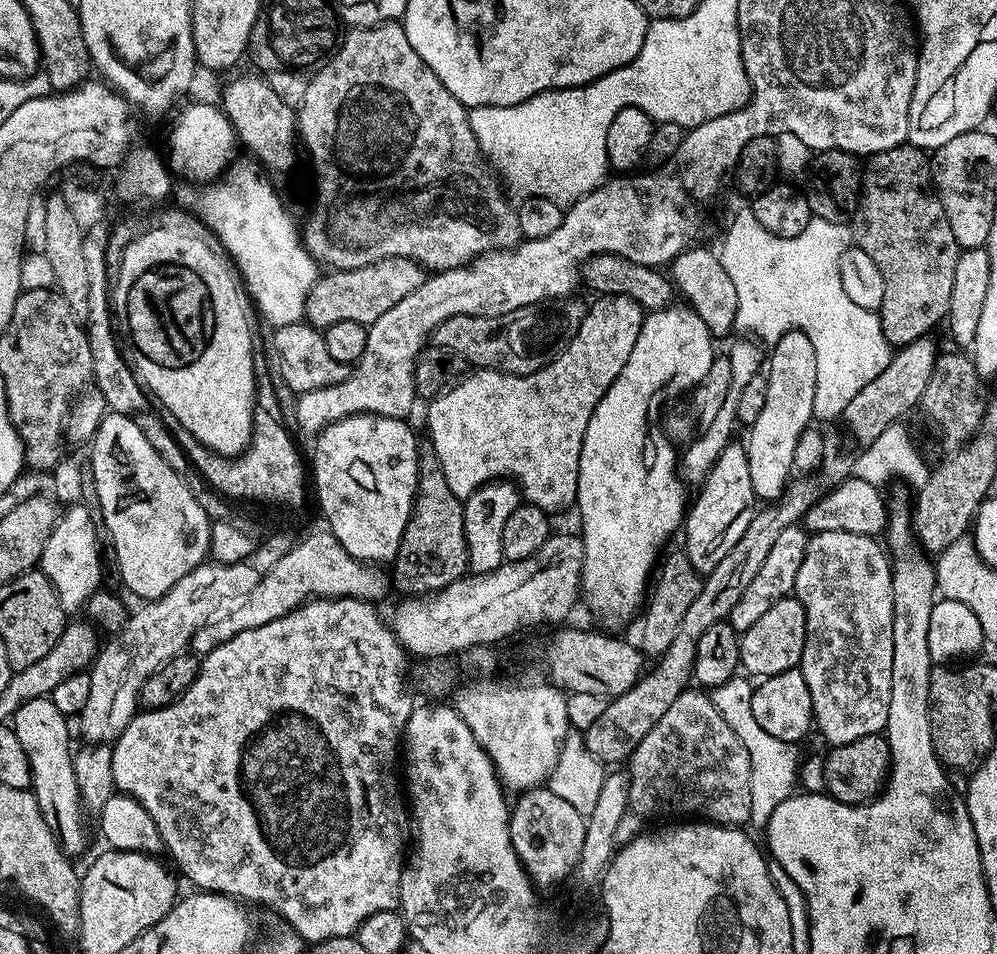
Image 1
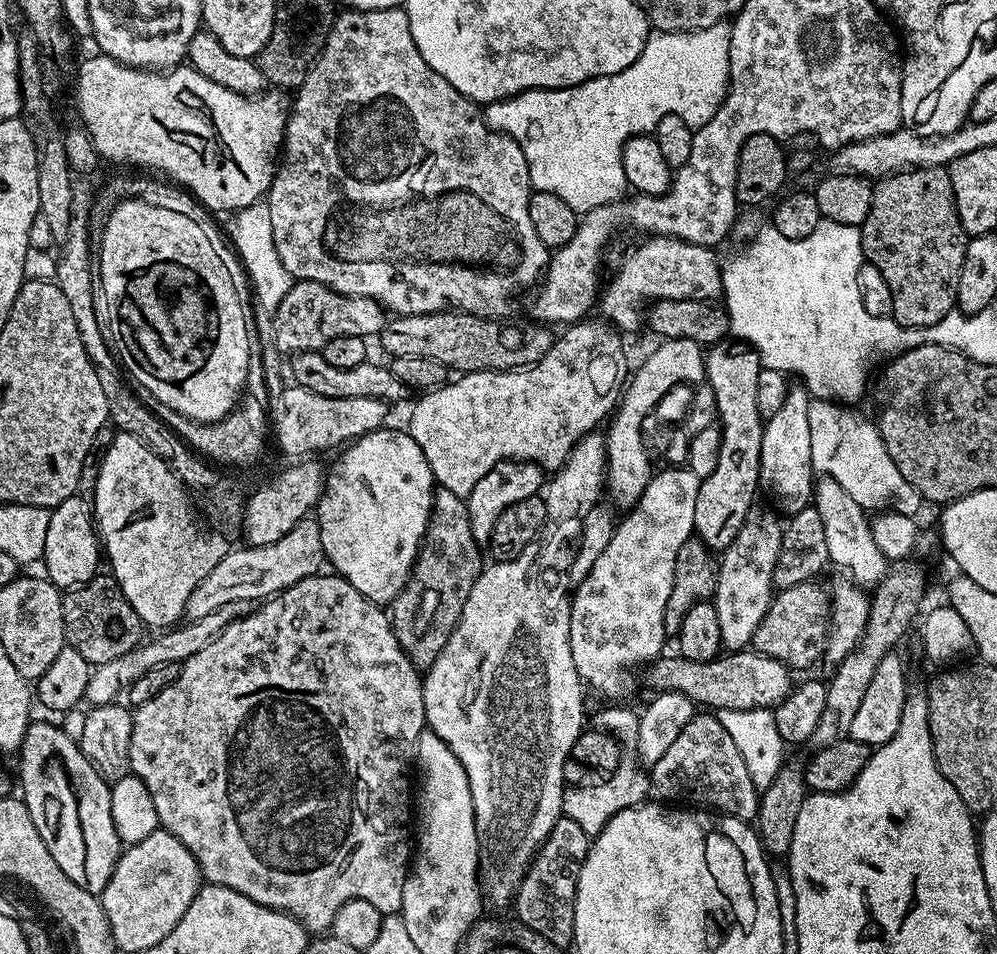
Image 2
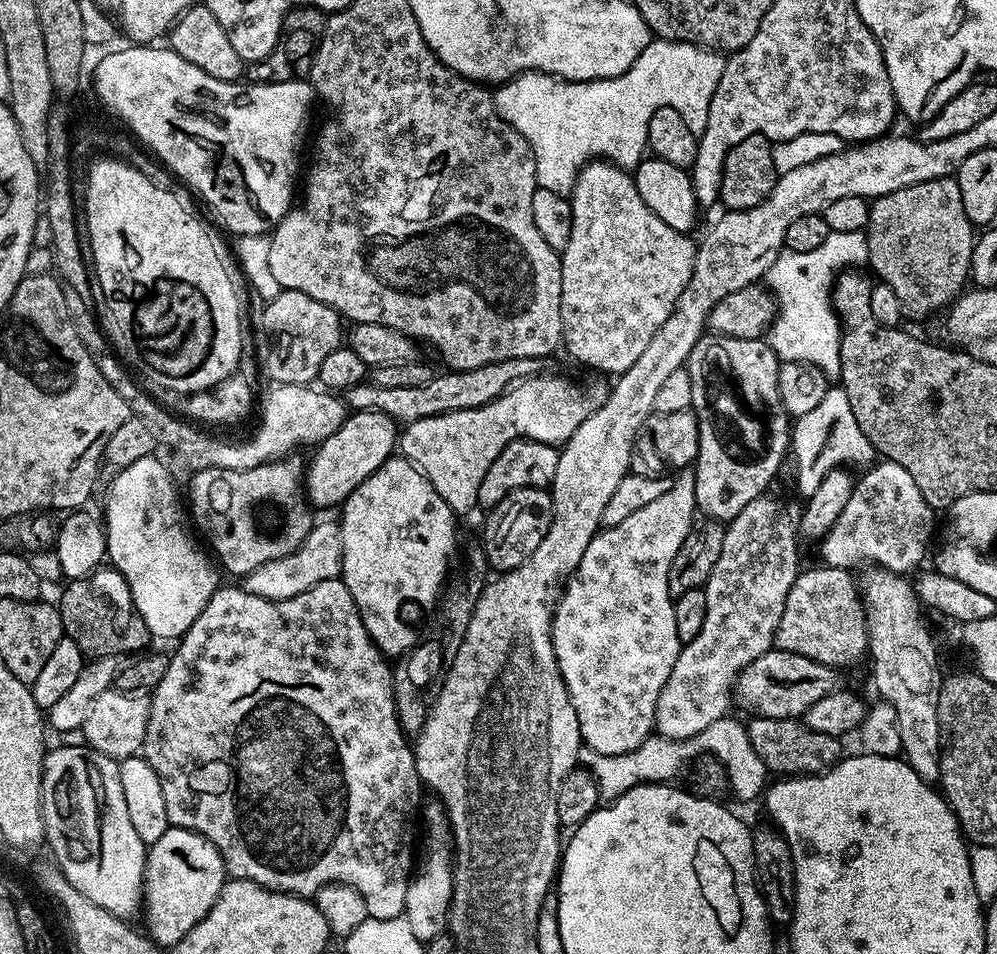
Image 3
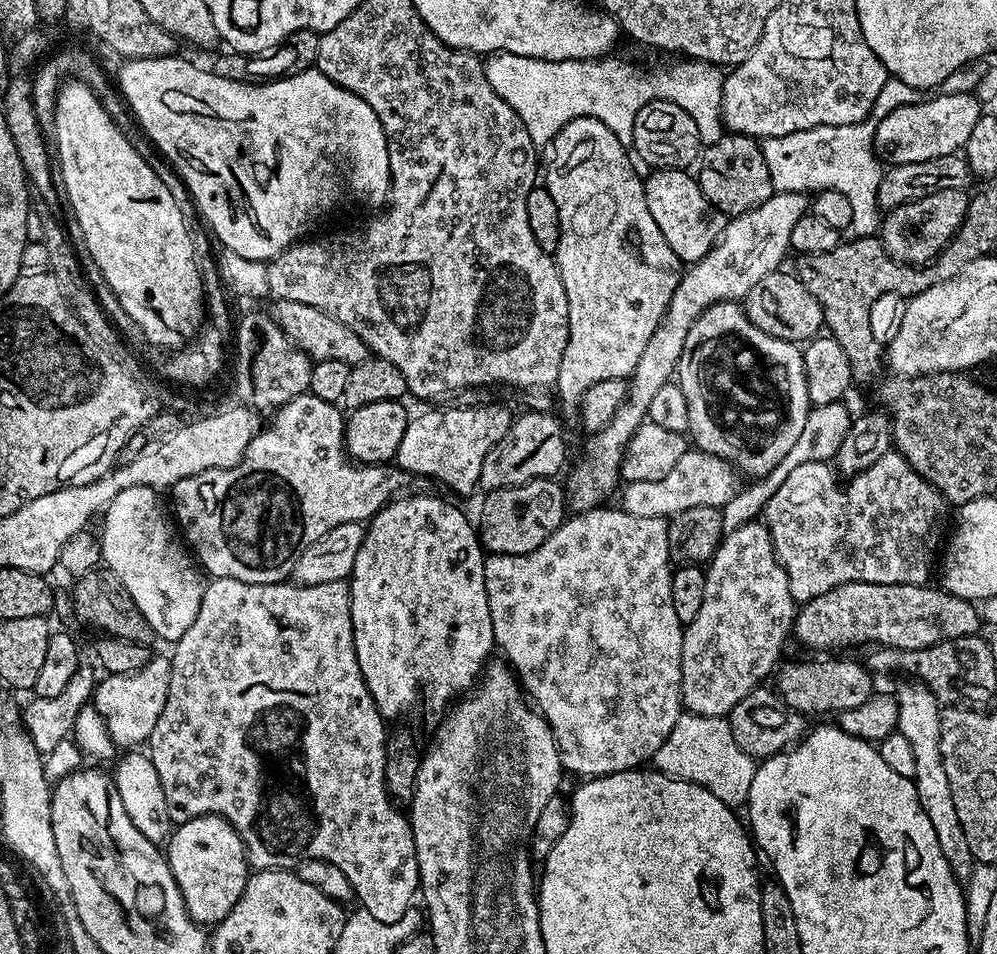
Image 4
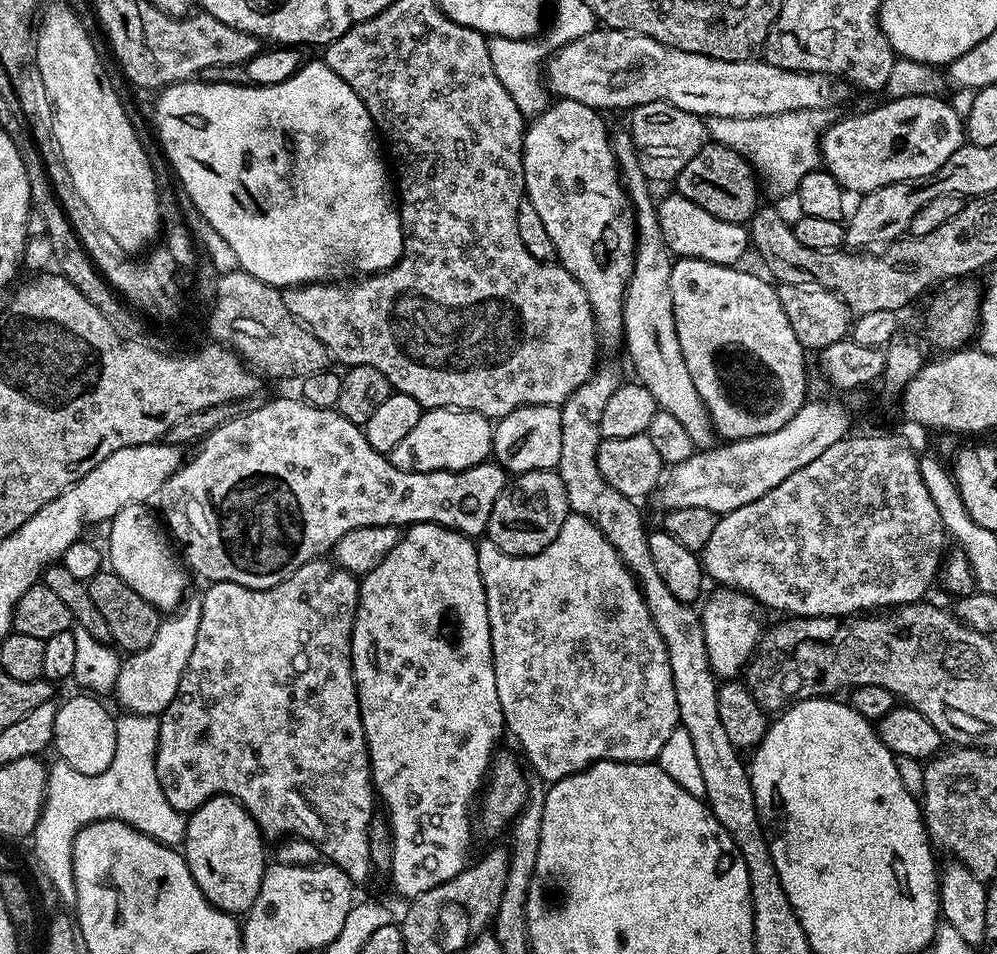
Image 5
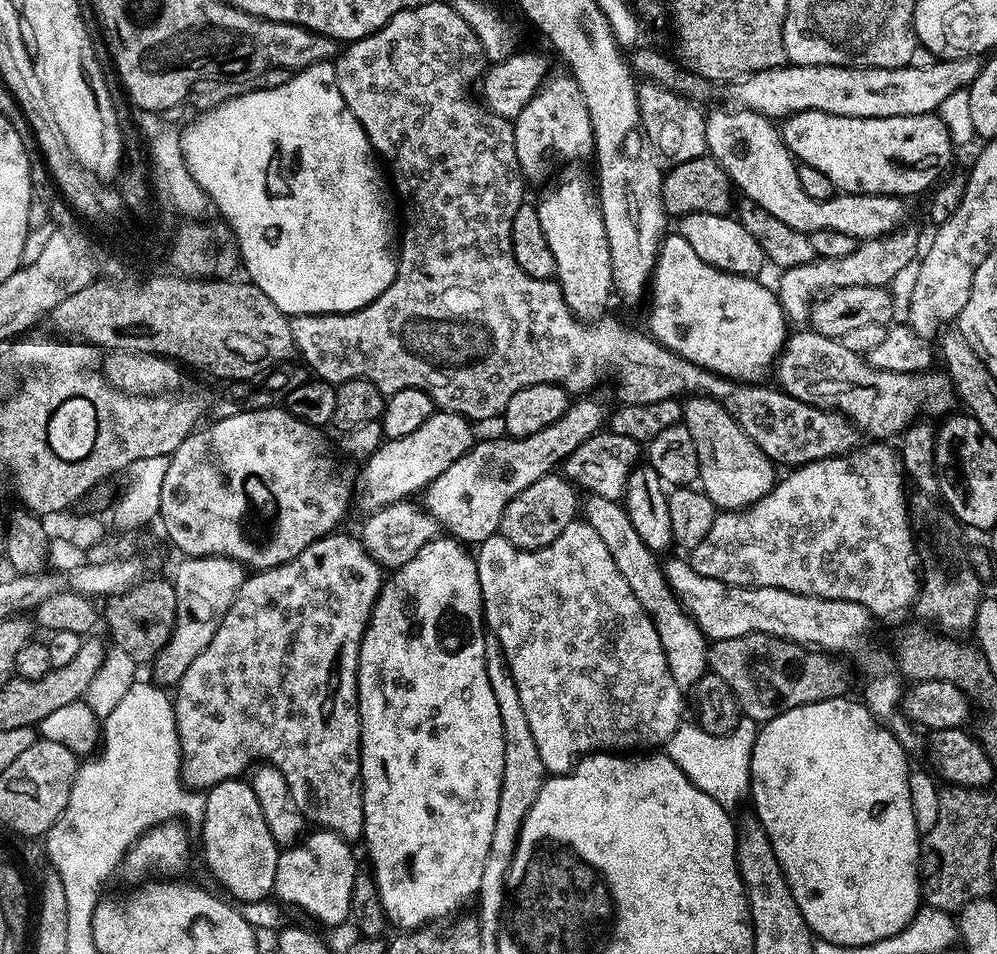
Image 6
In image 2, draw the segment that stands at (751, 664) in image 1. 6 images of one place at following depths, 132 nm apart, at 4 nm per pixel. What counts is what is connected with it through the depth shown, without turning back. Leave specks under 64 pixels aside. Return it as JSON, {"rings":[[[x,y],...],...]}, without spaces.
{"rings":[[[809,582],[779,589],[773,595],[772,605],[766,610],[762,622],[758,622],[758,630],[754,630],[751,647],[764,656],[782,662],[785,668],[812,668],[816,663],[824,660],[824,645],[828,639],[828,625],[832,615],[832,602],[827,591],[819,588],[819,583]]]}

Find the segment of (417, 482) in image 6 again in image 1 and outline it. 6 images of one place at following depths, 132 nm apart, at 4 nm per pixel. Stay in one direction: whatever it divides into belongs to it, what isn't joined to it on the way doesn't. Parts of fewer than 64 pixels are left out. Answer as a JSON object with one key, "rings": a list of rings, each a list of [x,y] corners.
{"rings":[[[600,296],[587,305],[578,334],[556,357],[537,372],[516,376],[513,372],[497,372],[494,368],[472,370],[465,375],[454,390],[442,394],[427,405],[428,436],[432,448],[442,462],[442,474],[450,482],[450,490],[459,500],[467,500],[470,494],[484,484],[507,478],[515,484],[527,503],[538,506],[544,512],[564,512],[575,505],[578,494],[578,462],[582,454],[582,442],[586,438],[586,426],[606,390],[622,374],[634,342],[642,330],[646,312],[629,296]]]}

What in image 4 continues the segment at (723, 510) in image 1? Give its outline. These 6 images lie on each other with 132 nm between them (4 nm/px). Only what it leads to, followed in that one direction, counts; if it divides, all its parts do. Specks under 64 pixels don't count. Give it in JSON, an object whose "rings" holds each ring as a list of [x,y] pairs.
{"rings":[[[739,303],[715,304],[696,319],[684,339],[678,383],[682,394],[686,394],[686,410],[690,410],[687,435],[691,443],[693,440],[699,451],[728,461],[737,473],[752,476],[748,478],[770,474],[786,458],[786,453],[802,435],[802,426],[806,426],[810,405],[801,345],[758,330]]]}

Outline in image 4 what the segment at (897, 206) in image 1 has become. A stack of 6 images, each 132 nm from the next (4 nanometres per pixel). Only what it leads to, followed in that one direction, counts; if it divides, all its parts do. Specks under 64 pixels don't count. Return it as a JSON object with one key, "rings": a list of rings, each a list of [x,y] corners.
{"rings":[[[959,188],[938,190],[934,194],[926,194],[926,198],[906,202],[902,206],[891,209],[881,219],[878,239],[899,264],[923,266],[935,260],[952,241],[952,237],[956,235],[956,231],[966,218],[969,199],[969,193]]]}

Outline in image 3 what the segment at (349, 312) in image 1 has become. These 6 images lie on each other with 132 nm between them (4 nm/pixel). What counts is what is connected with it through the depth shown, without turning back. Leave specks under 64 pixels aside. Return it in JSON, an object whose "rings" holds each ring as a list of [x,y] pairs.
{"rings":[[[283,289],[273,300],[267,301],[256,324],[256,362],[259,371],[273,385],[311,385],[319,377],[326,354],[341,347],[342,317],[330,306],[302,294],[298,290]]]}

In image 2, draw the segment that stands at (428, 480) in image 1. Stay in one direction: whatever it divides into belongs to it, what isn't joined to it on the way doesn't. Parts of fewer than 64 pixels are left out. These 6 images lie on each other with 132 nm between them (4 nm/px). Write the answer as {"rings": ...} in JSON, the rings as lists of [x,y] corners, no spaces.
{"rings":[[[437,487],[432,494],[432,513],[428,519],[424,540],[420,544],[420,553],[416,556],[416,564],[412,567],[412,575],[398,594],[398,598],[390,605],[394,638],[398,640],[398,646],[402,646],[402,650],[417,670],[426,670],[432,665],[434,658],[442,654],[442,646],[446,646],[450,634],[456,629],[456,623],[460,621],[462,614],[462,606],[466,606],[466,598],[470,598],[470,589],[474,587],[474,582],[478,582],[480,573],[486,567],[486,556],[484,560],[480,552],[483,552],[482,545],[470,531],[467,499],[458,494],[450,494],[450,490],[445,488]]]}

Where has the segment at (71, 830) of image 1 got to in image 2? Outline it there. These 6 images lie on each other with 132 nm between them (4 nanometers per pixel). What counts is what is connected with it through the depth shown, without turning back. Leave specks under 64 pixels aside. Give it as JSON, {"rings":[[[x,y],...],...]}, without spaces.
{"rings":[[[34,720],[29,723],[18,759],[18,784],[24,787],[22,799],[30,810],[30,818],[34,818],[34,826],[38,826],[38,834],[42,834],[42,842],[46,842],[46,850],[54,854],[54,862],[62,866],[62,874],[66,874],[70,882],[78,882],[82,890],[97,894],[103,892],[122,851],[122,843],[111,814],[109,781],[104,780],[102,774],[98,774],[95,766],[82,754],[79,743],[68,738],[59,725],[48,722]]]}

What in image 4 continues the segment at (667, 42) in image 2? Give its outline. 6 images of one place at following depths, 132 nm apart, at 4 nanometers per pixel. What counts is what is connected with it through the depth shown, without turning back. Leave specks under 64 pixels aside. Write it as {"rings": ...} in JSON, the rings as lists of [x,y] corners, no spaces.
{"rings":[[[498,52],[489,55],[484,60],[484,69],[486,70],[486,82],[494,86],[494,94],[502,98],[522,118],[526,130],[530,130],[530,138],[537,146],[551,145],[553,135],[561,132],[566,125],[574,118],[583,116],[593,116],[598,118],[611,132],[628,146],[632,143],[634,134],[634,118],[638,118],[638,110],[642,106],[649,104],[651,100],[657,97],[665,100],[672,100],[686,114],[694,118],[698,126],[701,145],[707,146],[714,141],[719,140],[725,135],[726,129],[723,120],[720,118],[722,110],[722,86],[724,85],[725,73],[717,65],[705,64],[703,62],[680,62],[677,68],[668,68],[665,72],[660,72],[657,76],[651,76],[650,73],[640,73],[638,69],[628,64],[604,64],[603,59],[594,60],[539,60],[529,56],[519,56],[509,52]]]}

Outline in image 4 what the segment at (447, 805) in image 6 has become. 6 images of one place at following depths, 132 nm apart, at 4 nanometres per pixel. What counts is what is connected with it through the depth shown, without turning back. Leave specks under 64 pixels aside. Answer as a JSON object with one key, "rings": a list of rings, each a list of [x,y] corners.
{"rings":[[[400,494],[389,500],[383,508],[378,510],[376,516],[367,521],[364,541],[358,550],[358,558],[354,558],[354,570],[350,577],[352,629],[354,630],[354,650],[358,654],[358,666],[362,670],[362,678],[374,698],[376,708],[385,721],[388,722],[396,722],[392,720],[406,715],[419,702],[420,688],[424,688],[424,696],[428,699],[429,710],[443,713],[457,697],[467,693],[479,681],[486,665],[489,663],[490,657],[488,655],[494,652],[494,630],[492,629],[492,619],[490,618],[490,606],[486,598],[486,578],[484,577],[484,557],[486,552],[481,545],[473,521],[471,524],[468,521],[467,514],[462,509],[455,508],[452,504],[447,504],[440,496],[404,495]]]}

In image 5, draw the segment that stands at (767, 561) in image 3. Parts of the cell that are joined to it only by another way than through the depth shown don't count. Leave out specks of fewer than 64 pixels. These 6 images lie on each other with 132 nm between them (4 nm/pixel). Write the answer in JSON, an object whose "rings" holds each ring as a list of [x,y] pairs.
{"rings":[[[720,586],[715,590],[717,592],[707,593],[703,601],[704,608],[702,607],[700,612],[702,630],[706,638],[706,654],[710,658],[710,666],[715,676],[736,678],[747,668],[748,661],[760,645],[760,637],[766,631],[763,616],[765,613],[759,600],[739,588]]]}

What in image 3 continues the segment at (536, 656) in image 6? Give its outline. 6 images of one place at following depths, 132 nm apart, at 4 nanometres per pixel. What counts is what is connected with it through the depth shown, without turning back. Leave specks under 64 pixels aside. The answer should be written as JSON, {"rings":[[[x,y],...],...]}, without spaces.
{"rings":[[[684,470],[680,477],[669,483],[666,494],[654,498],[647,506],[642,506],[630,518],[618,522],[618,526],[609,528],[601,527],[596,537],[586,546],[586,554],[582,554],[582,562],[578,562],[576,574],[568,579],[560,594],[560,603],[556,606],[556,613],[552,615],[552,641],[554,642],[554,654],[558,658],[558,670],[566,682],[566,690],[570,694],[570,702],[574,706],[574,712],[578,714],[578,726],[580,727],[580,738],[585,745],[593,748],[596,756],[618,756],[625,757],[629,752],[638,750],[648,736],[653,735],[656,727],[656,703],[662,694],[662,688],[666,686],[666,680],[670,678],[670,672],[674,670],[674,662],[678,662],[678,654],[681,650],[678,638],[678,625],[674,623],[674,610],[676,605],[674,597],[670,594],[668,579],[670,578],[670,566],[674,562],[674,554],[686,542],[686,534],[690,534],[692,521],[697,519],[698,509],[696,506],[696,474],[692,470]]]}

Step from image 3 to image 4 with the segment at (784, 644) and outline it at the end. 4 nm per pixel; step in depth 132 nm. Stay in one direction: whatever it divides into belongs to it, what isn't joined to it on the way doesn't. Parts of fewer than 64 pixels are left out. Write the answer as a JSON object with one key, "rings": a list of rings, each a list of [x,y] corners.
{"rings":[[[846,582],[832,591],[805,601],[793,620],[793,637],[814,650],[856,648],[859,644],[902,648],[913,652],[947,640],[974,636],[981,631],[979,607],[928,584],[875,584]]]}

